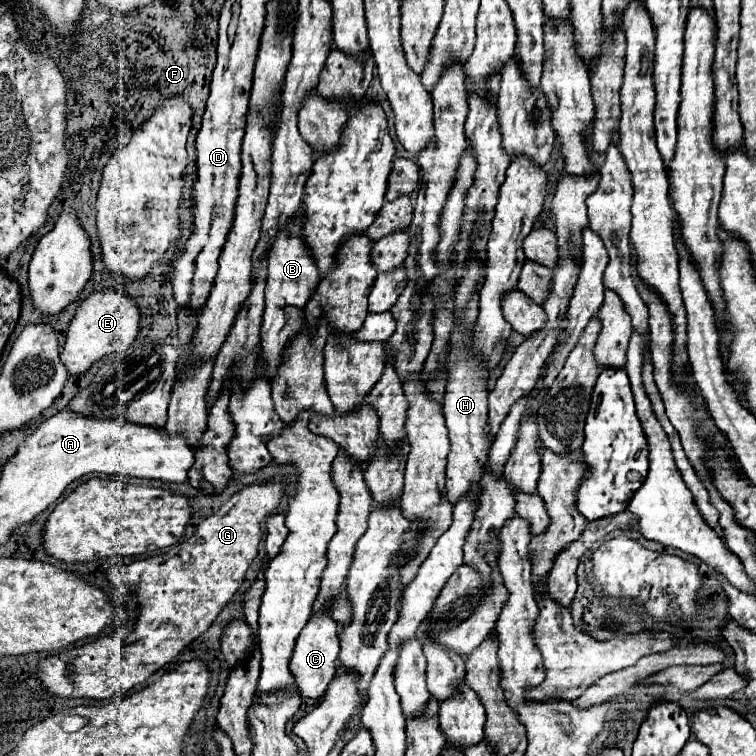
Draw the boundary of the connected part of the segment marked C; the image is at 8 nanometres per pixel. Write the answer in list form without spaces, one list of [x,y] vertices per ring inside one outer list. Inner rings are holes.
[[[318,612],[312,614],[304,630],[300,632],[296,640],[296,648],[290,660],[290,670],[296,674],[296,684],[300,688],[300,694],[304,698],[318,700],[320,694],[324,694],[328,682],[332,680],[332,674],[336,674],[336,662],[338,662],[338,650],[340,650],[340,640],[336,632],[336,622],[332,622],[328,612]]]

